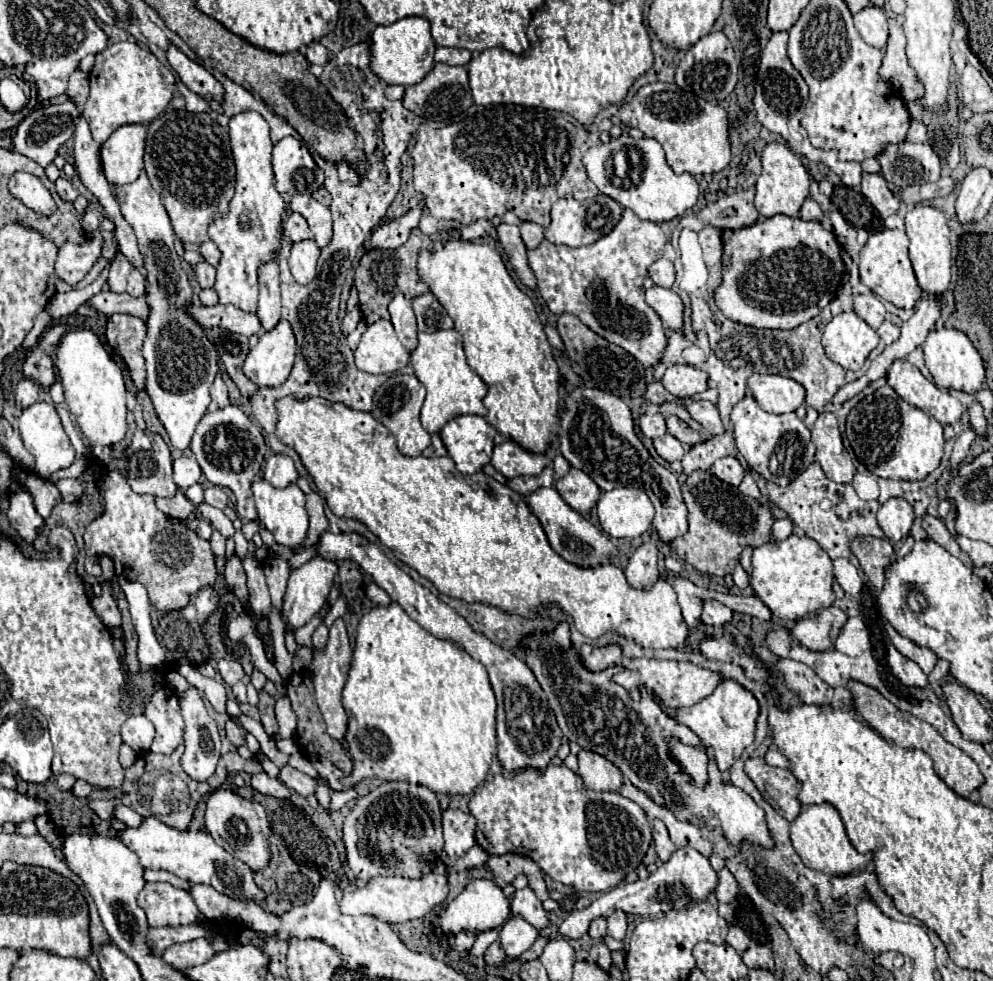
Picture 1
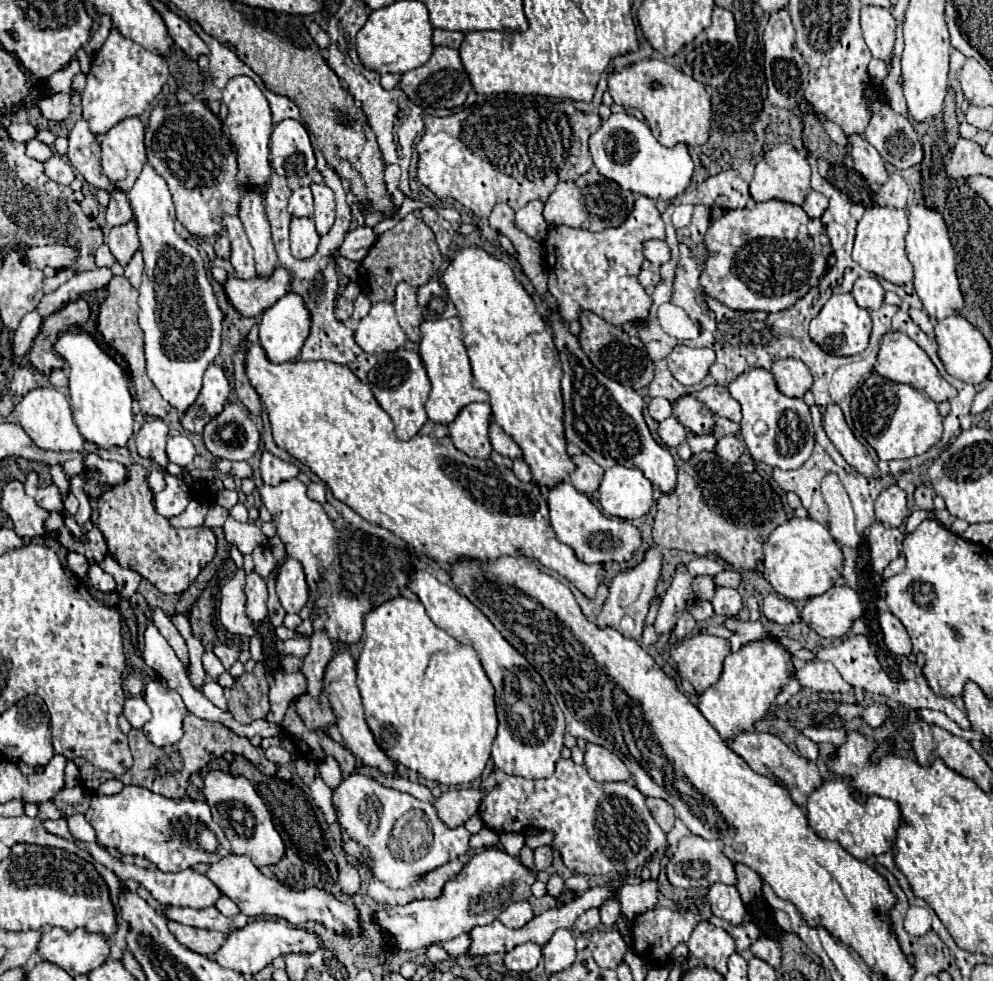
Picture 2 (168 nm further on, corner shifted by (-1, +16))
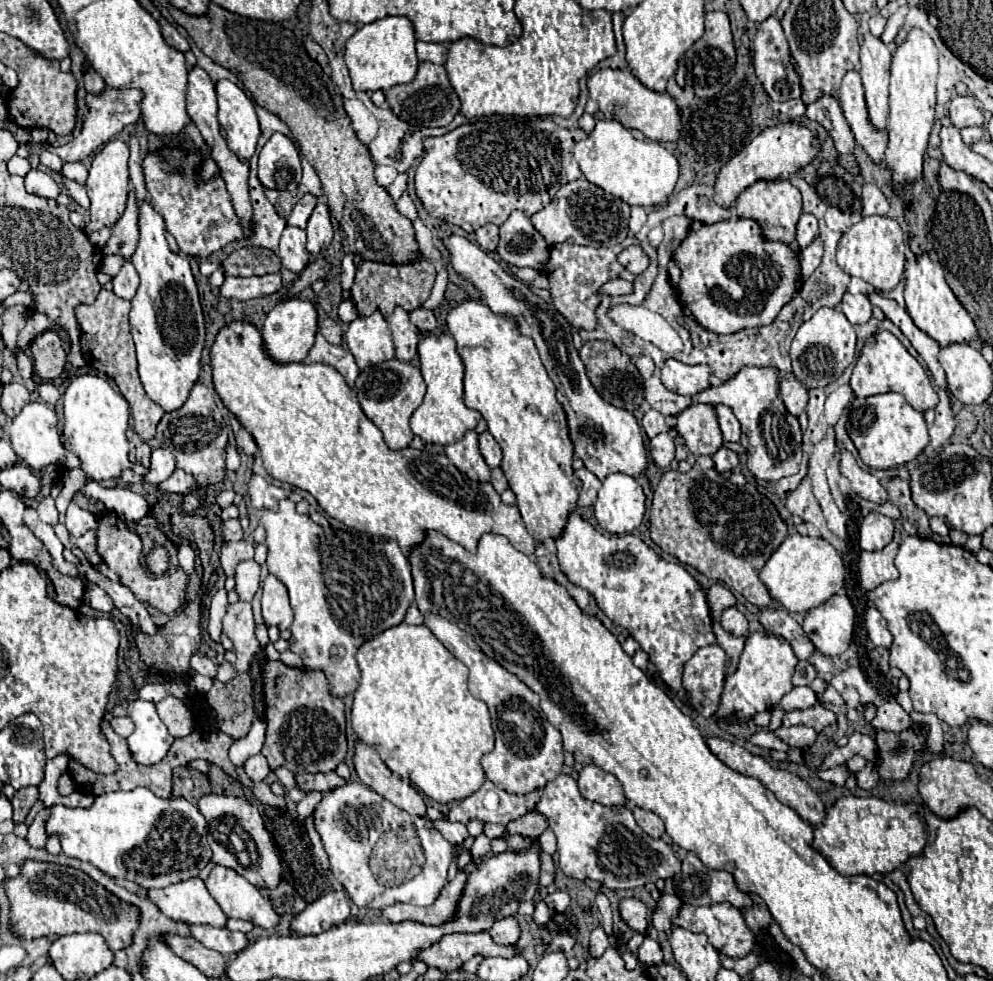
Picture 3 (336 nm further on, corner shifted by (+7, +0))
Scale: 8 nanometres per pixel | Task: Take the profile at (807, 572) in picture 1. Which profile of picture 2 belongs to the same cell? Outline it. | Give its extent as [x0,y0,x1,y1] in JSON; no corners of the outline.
[763,518,843,600]

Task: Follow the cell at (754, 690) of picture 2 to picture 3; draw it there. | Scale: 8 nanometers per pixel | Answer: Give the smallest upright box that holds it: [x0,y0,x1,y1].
[715,632,799,724]

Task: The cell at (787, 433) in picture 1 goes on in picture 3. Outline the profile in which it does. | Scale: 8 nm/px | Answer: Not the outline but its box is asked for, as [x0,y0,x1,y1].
[699,368,801,482]

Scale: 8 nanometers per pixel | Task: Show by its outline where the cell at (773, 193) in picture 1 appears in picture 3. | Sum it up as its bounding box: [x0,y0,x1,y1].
[735,180,802,242]

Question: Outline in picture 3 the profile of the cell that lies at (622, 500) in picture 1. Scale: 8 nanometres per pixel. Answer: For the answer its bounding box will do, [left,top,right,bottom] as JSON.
[595,474,645,534]

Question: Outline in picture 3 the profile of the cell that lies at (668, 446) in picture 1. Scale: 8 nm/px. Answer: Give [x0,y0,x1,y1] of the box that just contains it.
[649,432,675,468]

